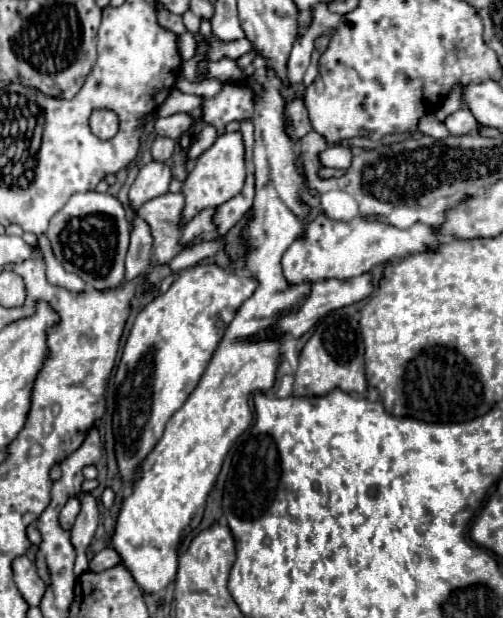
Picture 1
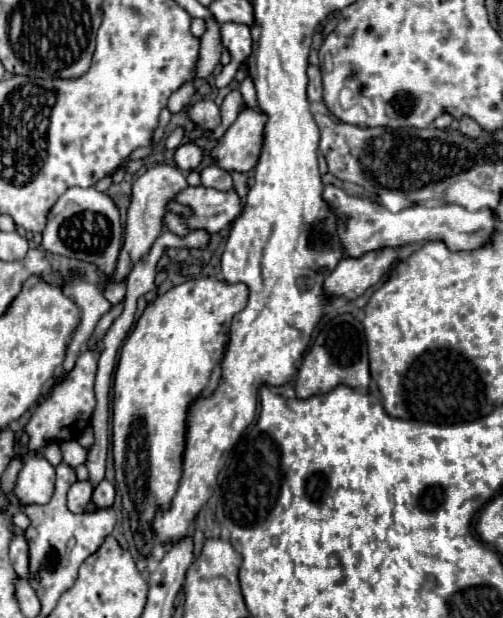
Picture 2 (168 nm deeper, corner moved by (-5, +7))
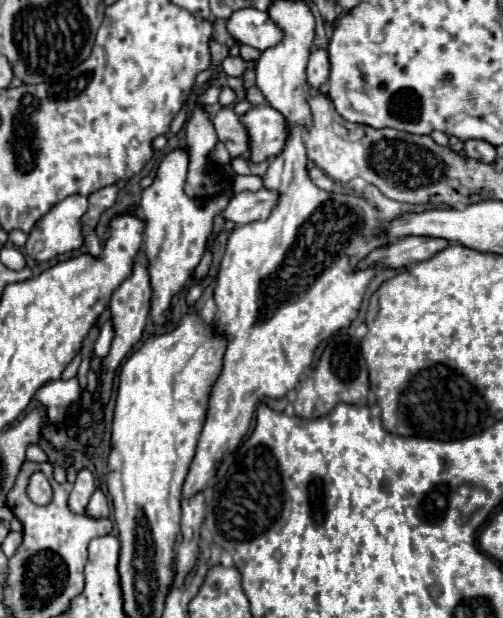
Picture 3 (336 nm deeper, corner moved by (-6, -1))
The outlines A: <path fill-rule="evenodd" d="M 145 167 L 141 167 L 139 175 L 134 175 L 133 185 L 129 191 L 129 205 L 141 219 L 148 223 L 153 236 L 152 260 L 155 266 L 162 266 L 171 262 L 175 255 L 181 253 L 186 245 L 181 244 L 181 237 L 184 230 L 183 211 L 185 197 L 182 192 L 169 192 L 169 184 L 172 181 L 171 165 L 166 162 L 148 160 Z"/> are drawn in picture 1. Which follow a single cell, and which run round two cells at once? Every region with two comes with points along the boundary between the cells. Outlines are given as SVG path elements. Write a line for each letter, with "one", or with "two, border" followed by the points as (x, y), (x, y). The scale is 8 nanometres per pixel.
A: two, border (170, 192), (147, 200), (137, 212)

